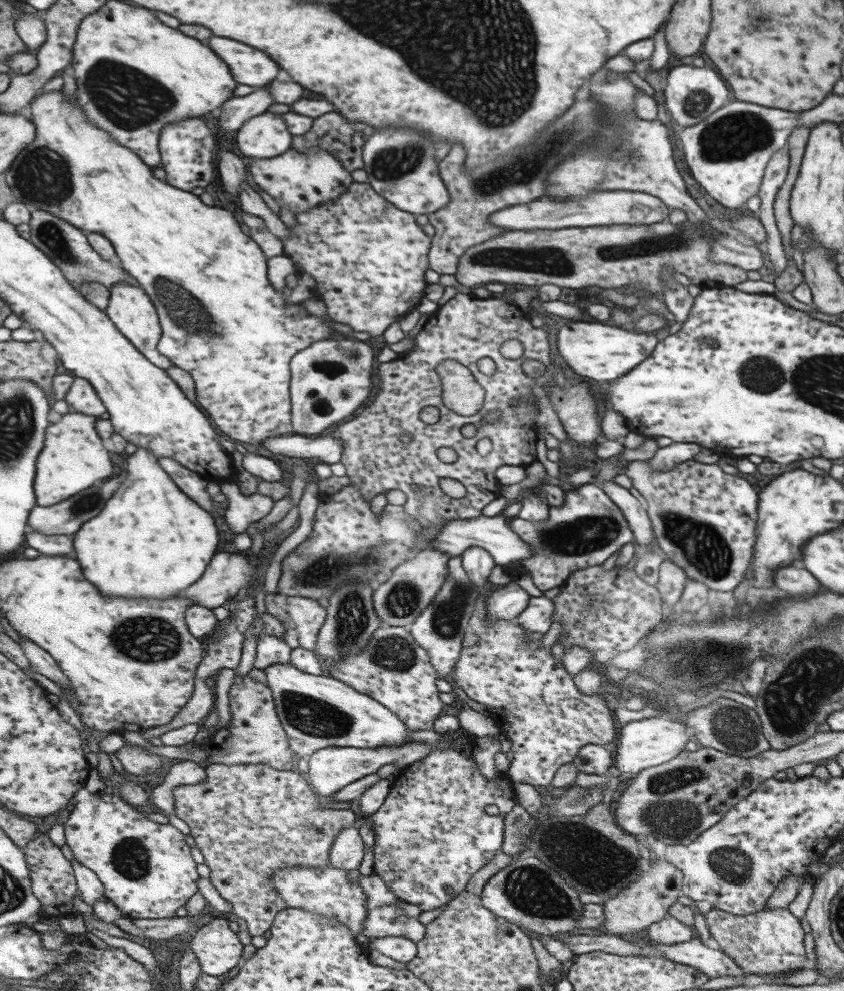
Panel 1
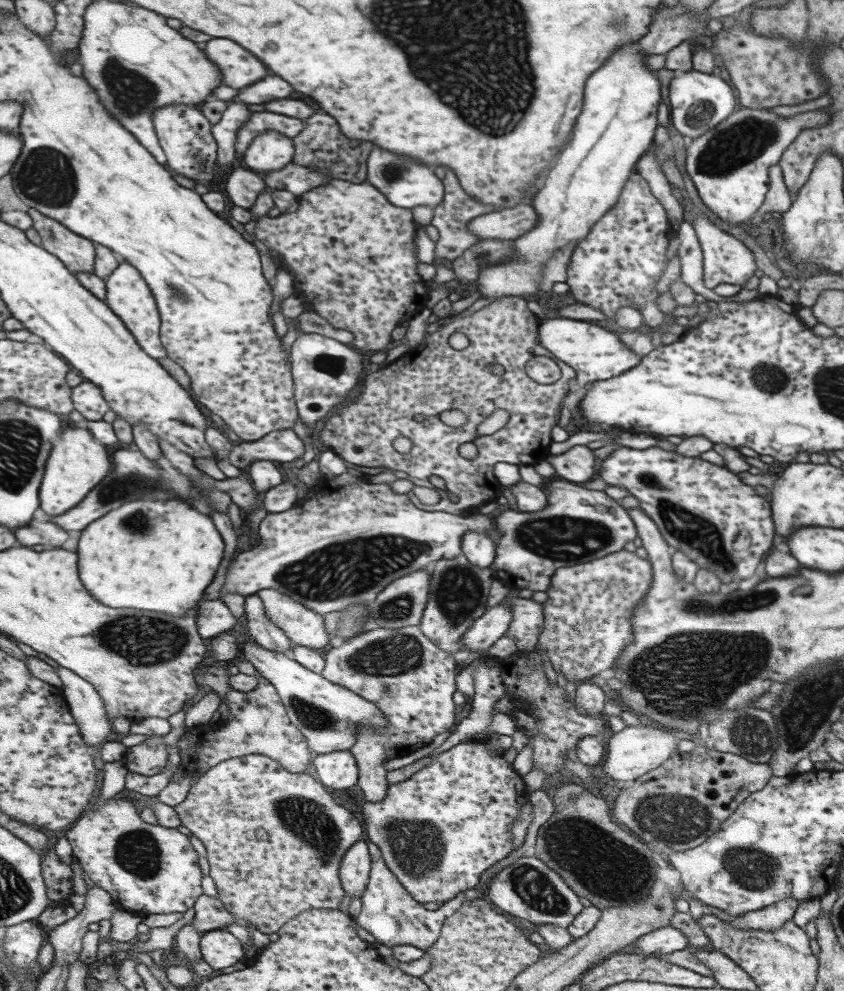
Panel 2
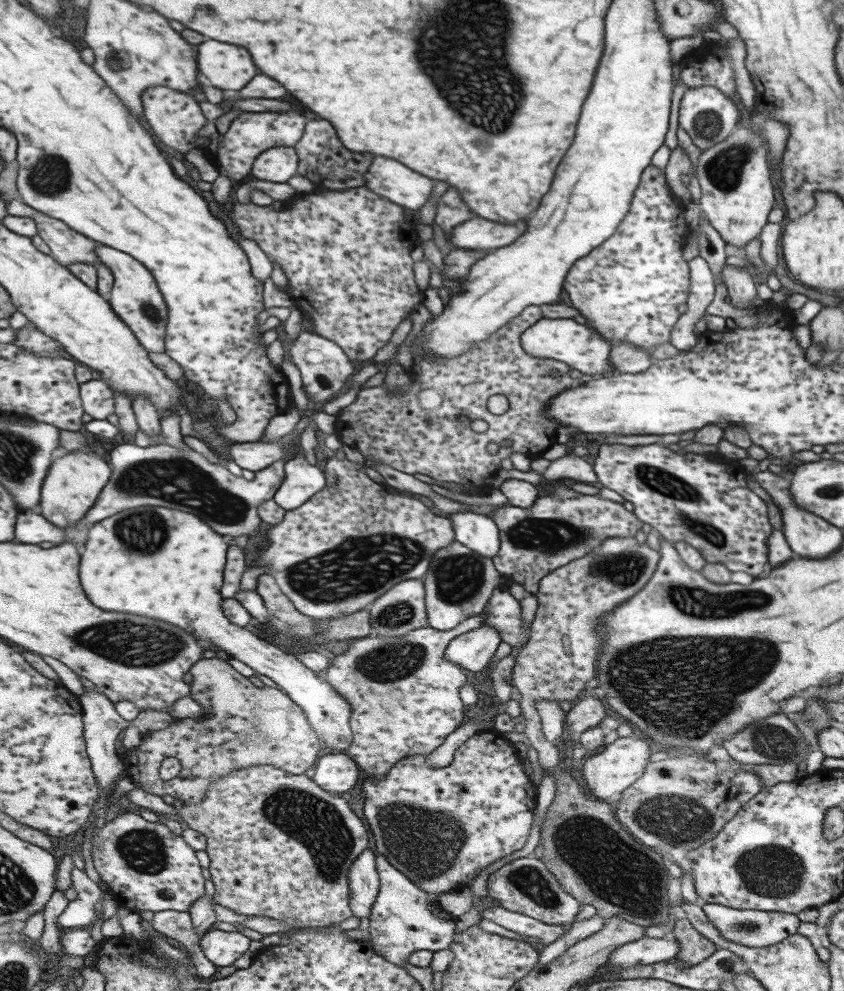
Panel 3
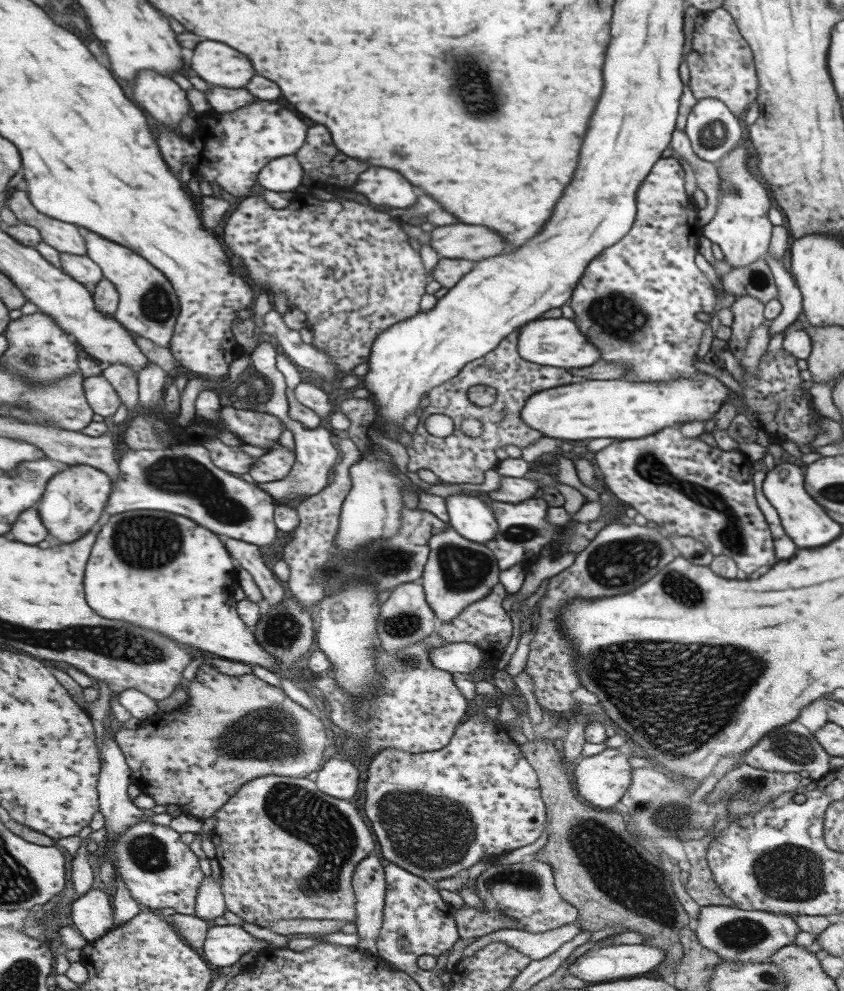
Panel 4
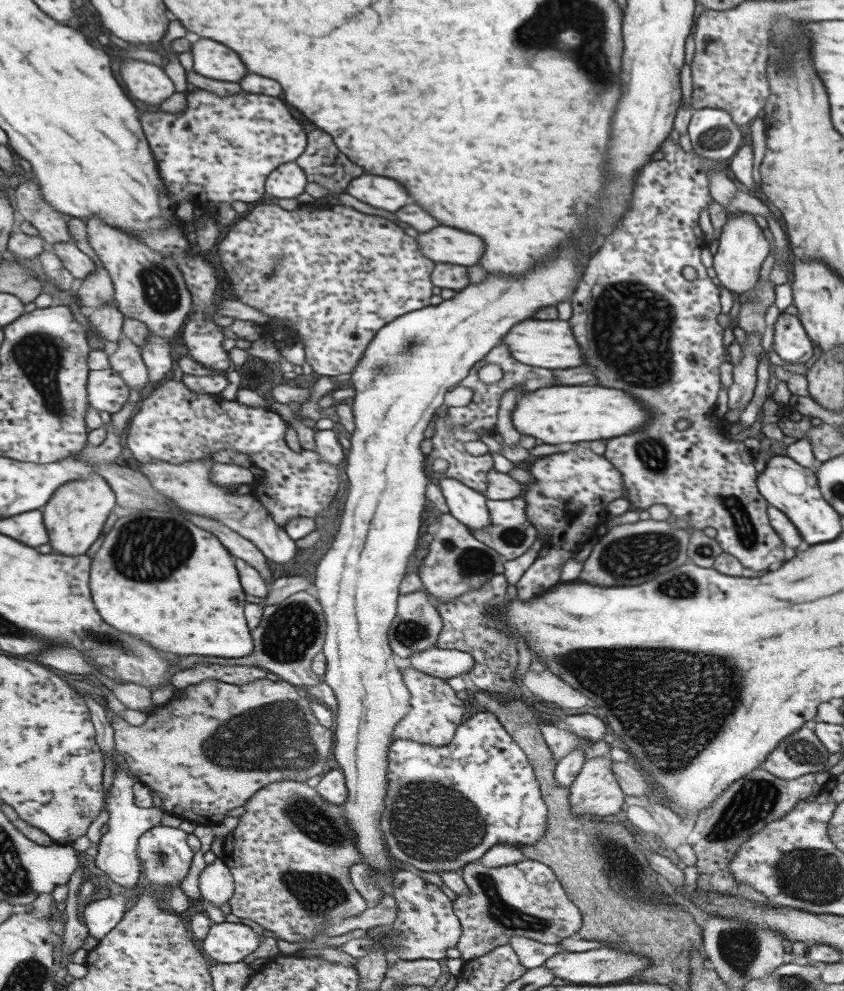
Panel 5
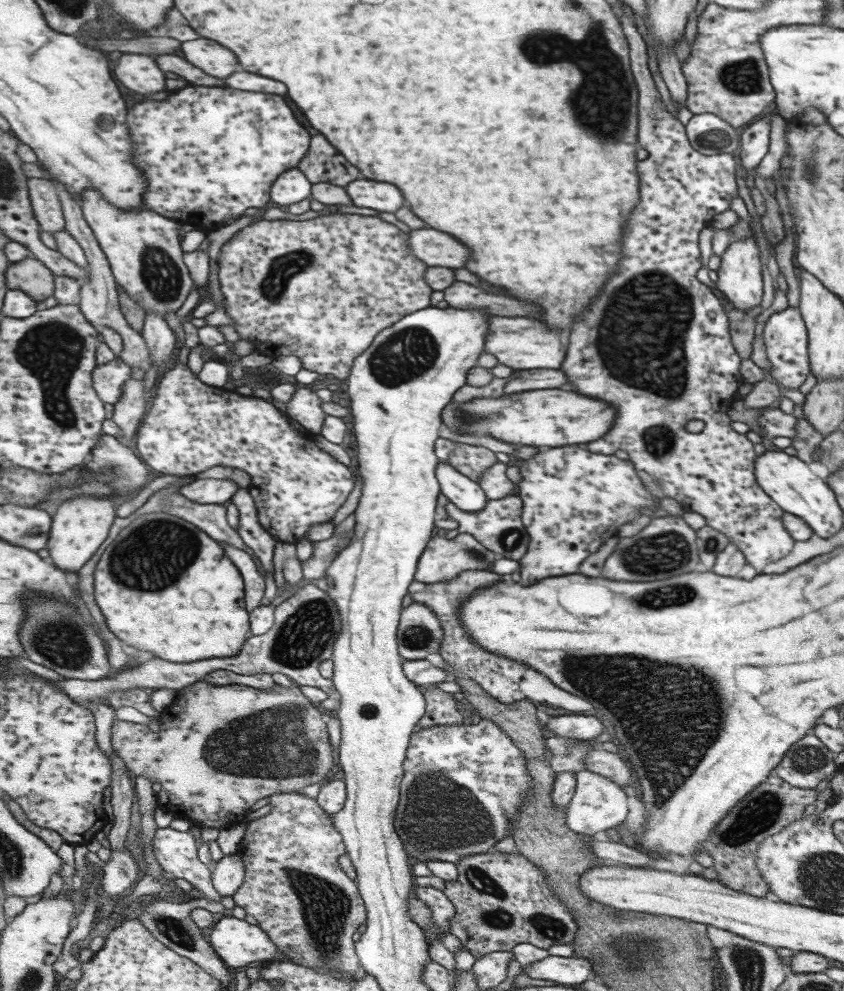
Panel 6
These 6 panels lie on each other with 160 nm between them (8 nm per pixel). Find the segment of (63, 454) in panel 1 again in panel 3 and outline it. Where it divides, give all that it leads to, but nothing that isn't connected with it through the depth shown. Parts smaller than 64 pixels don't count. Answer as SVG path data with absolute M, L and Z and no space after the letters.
M74 450L59 457L51 465L48 477L44 482L41 514L49 522L61 528L75 526L79 520L84 520L96 505L100 494L112 478L111 466L91 450Z

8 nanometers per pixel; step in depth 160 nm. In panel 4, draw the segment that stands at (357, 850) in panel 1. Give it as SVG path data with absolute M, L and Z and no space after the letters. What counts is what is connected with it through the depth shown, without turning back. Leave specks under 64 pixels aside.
M372 855L362 861L356 868L352 883L357 895L358 950L380 956L378 938L384 926L387 893L385 866L381 864L381 858Z

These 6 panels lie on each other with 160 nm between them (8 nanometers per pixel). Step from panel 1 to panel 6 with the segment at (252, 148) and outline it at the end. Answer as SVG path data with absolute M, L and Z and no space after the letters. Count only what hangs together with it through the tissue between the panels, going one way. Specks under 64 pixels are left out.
M299 168L283 173L272 186L272 201L277 205L291 206L312 197L313 183Z

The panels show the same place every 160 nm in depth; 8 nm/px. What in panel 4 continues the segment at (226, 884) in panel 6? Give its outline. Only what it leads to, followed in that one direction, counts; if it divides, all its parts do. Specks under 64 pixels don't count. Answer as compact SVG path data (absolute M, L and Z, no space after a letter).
M206 876L197 897L196 915L212 922L228 910L222 880Z

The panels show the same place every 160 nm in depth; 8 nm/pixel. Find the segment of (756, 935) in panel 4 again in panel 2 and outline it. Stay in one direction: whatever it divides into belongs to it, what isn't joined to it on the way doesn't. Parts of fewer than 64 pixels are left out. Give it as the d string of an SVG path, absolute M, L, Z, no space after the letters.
M784 898L781 901L777 901L776 904L766 906L764 909L756 911L749 911L743 915L730 915L724 910L703 905L703 915L716 915L720 920L728 922L733 928L740 928L740 930L764 930L769 932L770 930L777 930L782 928L787 922L791 920L793 912L797 908L797 900L792 898Z

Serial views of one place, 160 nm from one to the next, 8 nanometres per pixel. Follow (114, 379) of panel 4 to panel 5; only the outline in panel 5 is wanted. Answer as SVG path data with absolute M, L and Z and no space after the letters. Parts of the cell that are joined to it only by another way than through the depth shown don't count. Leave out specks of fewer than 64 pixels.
M127 336L119 340L117 350L110 355L110 361L130 389L141 390L145 384L149 384L149 368L144 361L142 348Z

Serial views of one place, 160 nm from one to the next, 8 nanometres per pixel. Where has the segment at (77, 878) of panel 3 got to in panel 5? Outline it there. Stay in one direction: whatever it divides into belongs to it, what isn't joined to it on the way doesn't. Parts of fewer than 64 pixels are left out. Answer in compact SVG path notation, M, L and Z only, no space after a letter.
M125 894L113 895L89 903L83 912L89 935L97 941L105 938L123 920L127 912L127 904L129 898Z

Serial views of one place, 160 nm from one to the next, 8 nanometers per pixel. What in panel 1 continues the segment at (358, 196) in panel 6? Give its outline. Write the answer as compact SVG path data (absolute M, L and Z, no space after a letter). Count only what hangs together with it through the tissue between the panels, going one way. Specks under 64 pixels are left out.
M375 130L364 146L364 171L373 188L390 202L411 214L426 214L443 208L449 202L444 182L437 176L435 142L413 130Z

